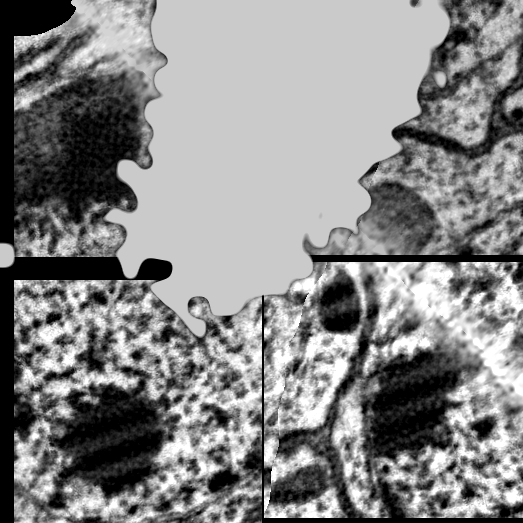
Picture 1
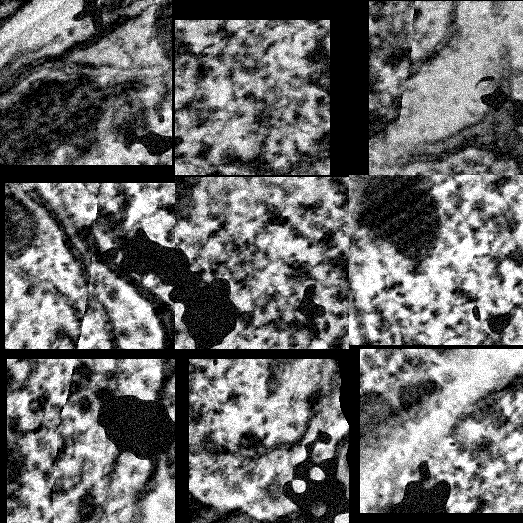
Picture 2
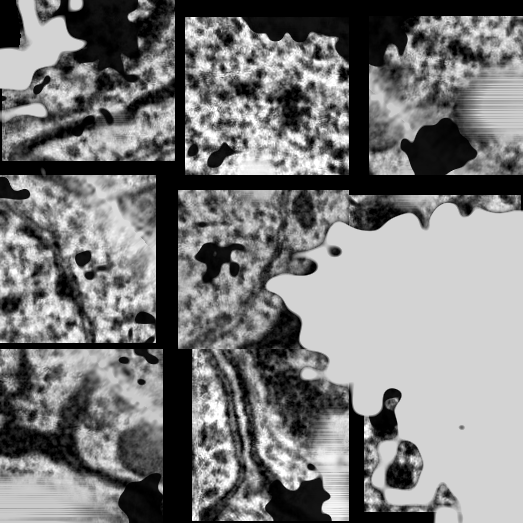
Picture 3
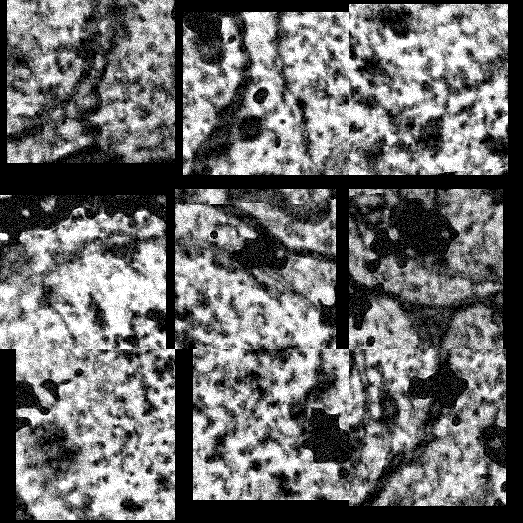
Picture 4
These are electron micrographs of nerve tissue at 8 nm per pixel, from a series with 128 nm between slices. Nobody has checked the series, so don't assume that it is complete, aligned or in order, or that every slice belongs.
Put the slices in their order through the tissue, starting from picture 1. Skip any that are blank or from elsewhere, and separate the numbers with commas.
1, 2, 3, 4

